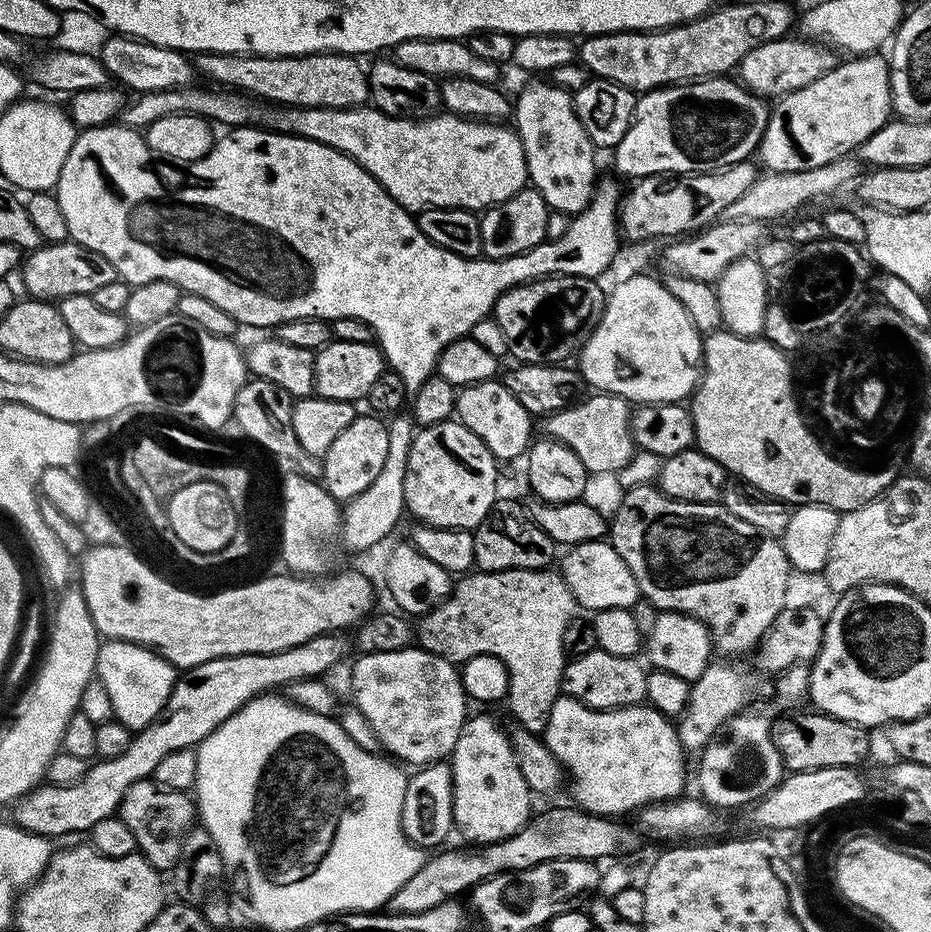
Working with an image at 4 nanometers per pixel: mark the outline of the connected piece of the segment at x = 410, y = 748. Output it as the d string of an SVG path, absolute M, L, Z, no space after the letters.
M419 646L397 652L369 652L359 659L352 668L352 696L356 699L353 701L355 707L366 714L366 722L370 722L379 736L383 751L397 761L416 764L412 766L434 764L451 757L466 719L464 683L460 681L457 665L425 652Z

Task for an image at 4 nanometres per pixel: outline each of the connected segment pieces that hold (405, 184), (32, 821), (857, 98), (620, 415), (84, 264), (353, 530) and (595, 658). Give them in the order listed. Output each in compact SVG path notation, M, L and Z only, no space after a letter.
M189 86L187 88L175 88L174 90L154 90L153 92L141 92L135 98L129 99L125 103L122 113L122 123L127 128L134 128L137 130L147 130L154 122L158 122L158 118L170 118L174 114L190 114L191 116L201 116L203 120L211 122L213 125L228 124L229 129L243 128L248 125L256 126L263 125L263 127L273 132L286 132L294 136L305 136L314 142L322 142L326 146L330 146L339 152L345 152L348 156L354 158L354 162L359 164L373 176L379 184L389 192L399 204L409 210L423 210L429 206L434 208L466 208L469 210L483 210L492 207L493 204L501 204L506 198L510 198L514 194L518 194L529 183L528 167L526 166L526 158L524 157L524 147L520 141L519 136L511 127L505 126L500 122L489 122L486 120L477 120L459 114L433 114L423 118L409 118L406 116L391 116L385 112L381 112L375 106L361 106L359 108L289 108L287 106L264 106L261 110L261 105L257 103L253 97L235 90L217 90L212 88L196 88L197 86Z
M340 634L315 636L281 652L223 656L181 671L176 677L176 685L170 690L170 698L166 698L166 706L162 706L154 722L133 735L130 746L126 746L126 754L118 754L118 758L97 759L84 777L70 786L41 783L40 787L27 792L11 805L11 819L17 828L24 828L36 836L57 838L71 832L91 833L102 818L119 813L126 790L130 790L134 782L151 778L166 754L196 748L257 696L283 689L285 684L295 680L310 680L328 674L324 672L330 671L347 654L348 648L350 652L349 641L347 644L342 637Z
M865 54L845 60L848 60L845 64L844 61L837 63L836 67L822 74L822 78L810 82L810 86L781 96L771 105L768 125L758 149L759 163L764 163L768 172L805 172L826 166L855 153L860 144L870 138L870 134L888 123L893 110L887 59L880 54Z
M592 394L589 400L583 400L543 417L543 435L574 450L587 472L617 474L638 451L636 441L632 439L629 401L607 394Z
M75 242L41 243L23 257L24 288L29 297L49 302L65 300L67 296L91 296L92 292L118 279L112 263L102 254Z
M396 414L387 421L390 450L386 450L386 463L378 473L378 478L362 490L353 500L347 501L342 508L339 539L354 551L360 552L363 548L372 548L380 544L396 528L400 515L405 515L404 482L406 476L406 458L410 452L414 435L414 424L407 415Z
M599 650L590 654L582 654L582 658L568 660L564 665L564 673L560 683L563 695L574 698L591 708L625 708L631 704L643 704L648 698L646 694L648 672L645 665L643 663L640 665L638 661L636 656L619 656Z

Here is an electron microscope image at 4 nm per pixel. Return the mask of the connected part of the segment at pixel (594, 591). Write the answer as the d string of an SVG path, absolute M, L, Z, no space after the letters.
M595 540L594 542L582 542L581 544L571 545L568 552L558 564L558 571L564 577L566 586L574 594L577 605L581 609L589 608L589 613L595 614L607 608L627 608L631 609L636 600L641 599L640 587L630 574L630 566L614 550L614 546L607 540Z

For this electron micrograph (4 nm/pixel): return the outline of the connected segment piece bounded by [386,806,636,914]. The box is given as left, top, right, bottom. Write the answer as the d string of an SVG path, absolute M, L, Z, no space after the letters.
M571 807L552 808L545 816L537 815L531 822L525 824L524 829L518 834L472 850L476 852L440 850L429 855L418 870L418 874L402 882L398 891L388 899L387 911L398 914L422 914L426 910L434 910L434 906L455 901L463 892L464 895L471 893L477 884L503 872L526 870L530 866L538 866L542 862L558 858L600 862L603 861L603 856L616 858L619 857L616 856L619 852L635 846L636 834L626 825L620 824L624 822L607 816L594 816L579 807Z

